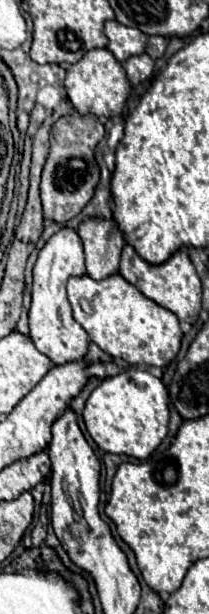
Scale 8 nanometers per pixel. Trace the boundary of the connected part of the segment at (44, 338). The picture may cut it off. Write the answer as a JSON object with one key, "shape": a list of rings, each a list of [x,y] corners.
{"shape":[[[61,228],[55,232],[47,244],[41,248],[39,258],[33,268],[33,302],[29,310],[29,328],[31,340],[37,350],[47,354],[53,364],[67,364],[73,360],[81,360],[87,352],[89,336],[71,316],[71,306],[67,300],[67,278],[73,274],[85,274],[85,256],[79,234],[73,228]]]}

